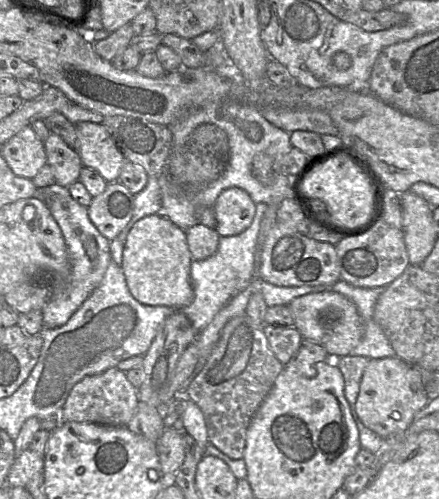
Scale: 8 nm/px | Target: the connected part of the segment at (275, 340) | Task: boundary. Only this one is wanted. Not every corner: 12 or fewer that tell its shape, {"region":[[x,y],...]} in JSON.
{"region":[[265,325],[276,358],[286,366],[303,341],[295,327]]}

